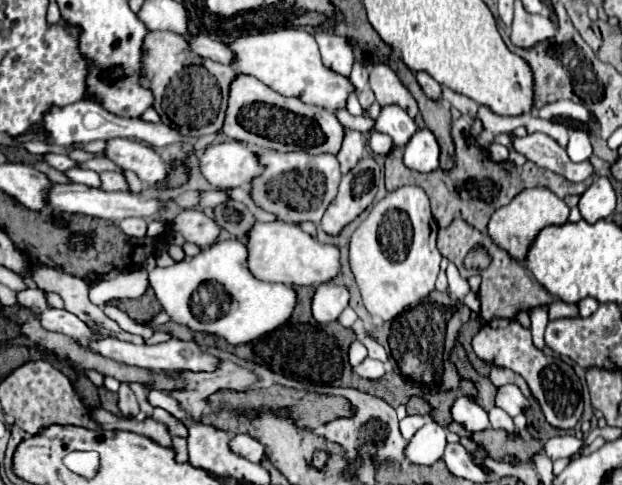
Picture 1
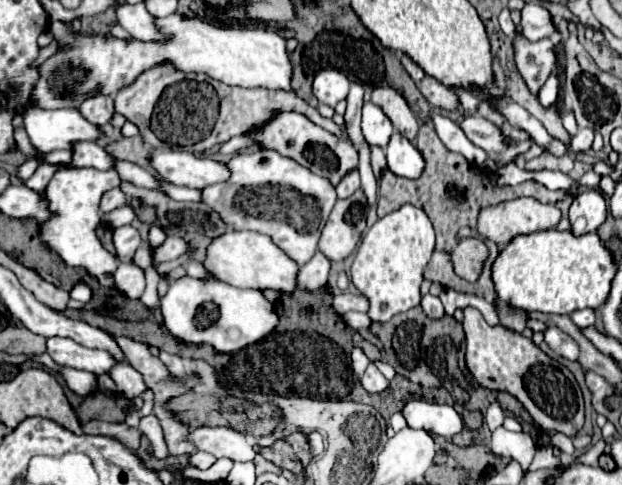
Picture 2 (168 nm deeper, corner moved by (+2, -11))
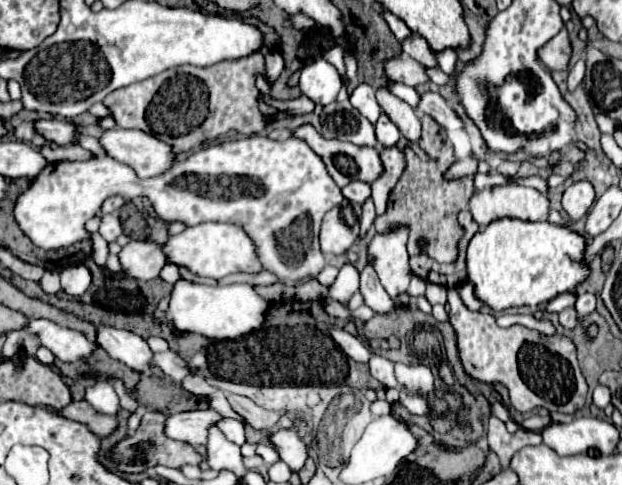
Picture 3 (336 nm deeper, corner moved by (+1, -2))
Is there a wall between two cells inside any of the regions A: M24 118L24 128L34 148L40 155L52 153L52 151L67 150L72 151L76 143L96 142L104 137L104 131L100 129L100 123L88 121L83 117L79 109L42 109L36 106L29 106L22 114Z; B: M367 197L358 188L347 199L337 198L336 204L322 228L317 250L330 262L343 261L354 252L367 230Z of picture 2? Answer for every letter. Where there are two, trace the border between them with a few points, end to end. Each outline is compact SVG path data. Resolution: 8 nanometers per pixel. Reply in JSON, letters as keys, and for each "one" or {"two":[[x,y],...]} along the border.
{"A":"one","B":"one"}

